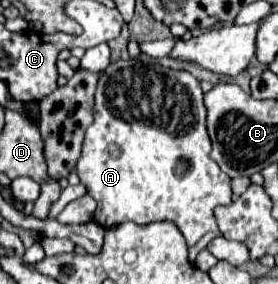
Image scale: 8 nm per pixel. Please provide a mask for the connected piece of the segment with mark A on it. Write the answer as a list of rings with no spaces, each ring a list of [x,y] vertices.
[[[140,59],[114,61],[108,65],[98,81],[94,123],[86,131],[82,157],[78,161],[80,181],[86,185],[88,195],[98,201],[94,213],[96,223],[108,229],[124,221],[138,225],[170,221],[180,229],[188,245],[196,245],[208,231],[218,231],[214,209],[228,205],[232,191],[230,177],[210,159],[212,143],[206,131],[204,111],[200,81],[188,71],[166,69],[160,63],[154,63],[152,71],[152,67]]]

